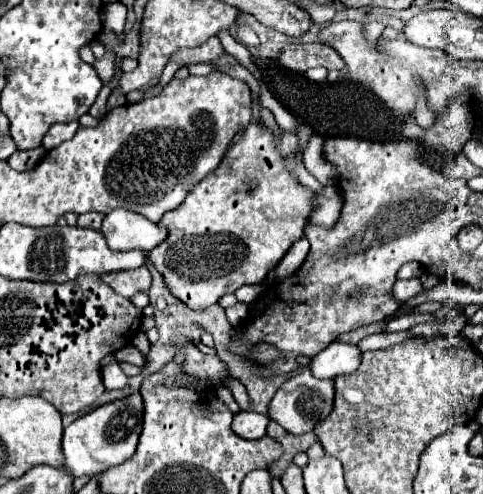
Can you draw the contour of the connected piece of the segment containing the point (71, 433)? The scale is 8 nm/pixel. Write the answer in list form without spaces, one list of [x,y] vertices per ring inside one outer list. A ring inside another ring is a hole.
[[[139,391],[131,393],[125,399],[117,399],[89,411],[87,415],[79,417],[69,427],[65,427],[63,433],[65,467],[71,471],[73,477],[81,477],[81,475],[99,475],[107,467],[125,463],[135,453],[141,427],[143,427],[143,397]]]

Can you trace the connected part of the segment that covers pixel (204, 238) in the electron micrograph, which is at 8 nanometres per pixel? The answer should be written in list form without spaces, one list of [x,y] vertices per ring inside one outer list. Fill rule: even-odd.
[[[251,121],[251,123],[247,125],[247,131],[243,131],[243,135],[239,135],[239,139],[235,139],[235,147],[231,147],[231,151],[227,151],[227,159],[223,159],[223,163],[219,165],[219,171],[213,171],[211,175],[207,175],[207,179],[203,179],[203,183],[199,183],[199,187],[193,187],[191,193],[187,193],[187,199],[185,199],[175,211],[163,215],[163,219],[161,219],[159,223],[161,223],[163,227],[167,227],[169,235],[167,235],[167,239],[165,239],[159,247],[153,249],[147,257],[149,257],[149,261],[153,263],[153,267],[163,275],[163,281],[165,281],[167,289],[171,291],[171,295],[175,295],[175,297],[177,297],[181,303],[185,303],[189,309],[193,309],[193,311],[203,311],[203,309],[215,305],[223,295],[235,293],[235,289],[239,289],[239,287],[243,287],[243,285],[261,283],[261,281],[267,277],[267,273],[283,259],[283,255],[289,251],[289,247],[291,247],[297,239],[303,237],[303,227],[305,227],[305,223],[307,223],[311,211],[313,211],[311,191],[309,191],[307,187],[303,187],[303,185],[285,169],[285,161],[283,161],[283,157],[279,155],[279,151],[275,149],[275,137],[271,135],[271,131],[269,131],[265,125],[261,125],[261,121],[259,121],[259,123]]]

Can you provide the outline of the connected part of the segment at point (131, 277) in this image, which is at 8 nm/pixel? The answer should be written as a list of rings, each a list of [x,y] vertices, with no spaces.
[[[143,265],[135,271],[117,271],[111,275],[103,275],[103,281],[121,297],[131,299],[135,293],[147,293],[151,287],[151,273]]]

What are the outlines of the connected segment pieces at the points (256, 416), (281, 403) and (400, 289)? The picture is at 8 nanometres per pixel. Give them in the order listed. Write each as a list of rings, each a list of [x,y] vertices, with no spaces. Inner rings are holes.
[[[241,411],[239,415],[233,417],[233,433],[243,437],[243,439],[261,439],[267,431],[267,425],[269,425],[269,417],[267,415],[261,415],[261,413],[255,413],[255,411]]]
[[[305,365],[305,369],[291,379],[287,379],[281,389],[275,393],[275,397],[269,403],[269,417],[277,421],[281,427],[285,427],[293,435],[303,435],[307,431],[313,431],[317,423],[321,423],[333,409],[333,397],[335,397],[335,387],[333,379],[317,379],[311,373],[311,367]]]
[[[413,277],[413,279],[397,279],[395,281],[393,297],[397,301],[401,301],[401,303],[403,301],[409,301],[409,299],[421,295],[421,293],[425,293],[425,287],[423,287],[423,283],[417,277]]]

